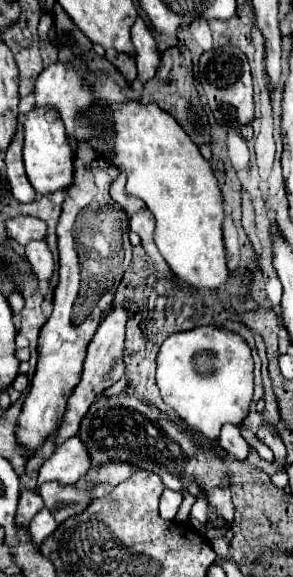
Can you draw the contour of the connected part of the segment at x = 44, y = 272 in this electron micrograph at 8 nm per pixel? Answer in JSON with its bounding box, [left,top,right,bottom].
[25,241,53,281]

